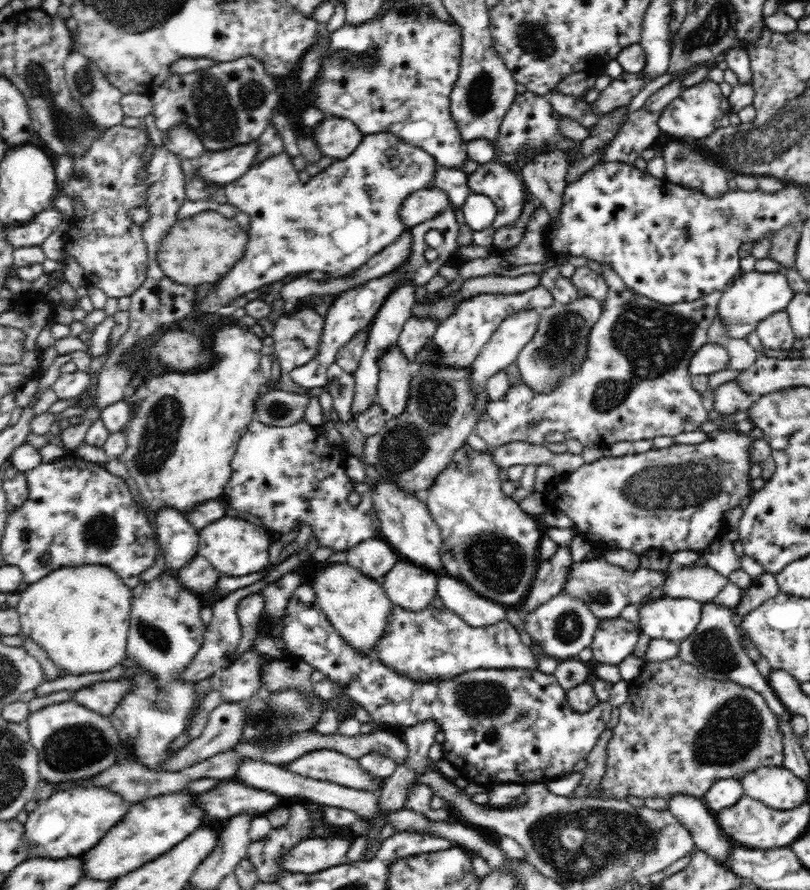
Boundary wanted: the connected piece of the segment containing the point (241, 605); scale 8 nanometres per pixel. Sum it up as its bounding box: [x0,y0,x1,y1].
[235,594,264,658]

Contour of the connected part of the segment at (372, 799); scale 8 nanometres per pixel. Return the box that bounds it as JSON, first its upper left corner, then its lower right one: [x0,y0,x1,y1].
[234,761,378,818]

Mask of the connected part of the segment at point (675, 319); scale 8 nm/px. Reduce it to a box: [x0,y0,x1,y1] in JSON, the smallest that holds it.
[474,263,722,448]

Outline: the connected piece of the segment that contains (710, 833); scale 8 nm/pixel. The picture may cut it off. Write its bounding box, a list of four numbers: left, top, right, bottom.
[666,794,734,860]

